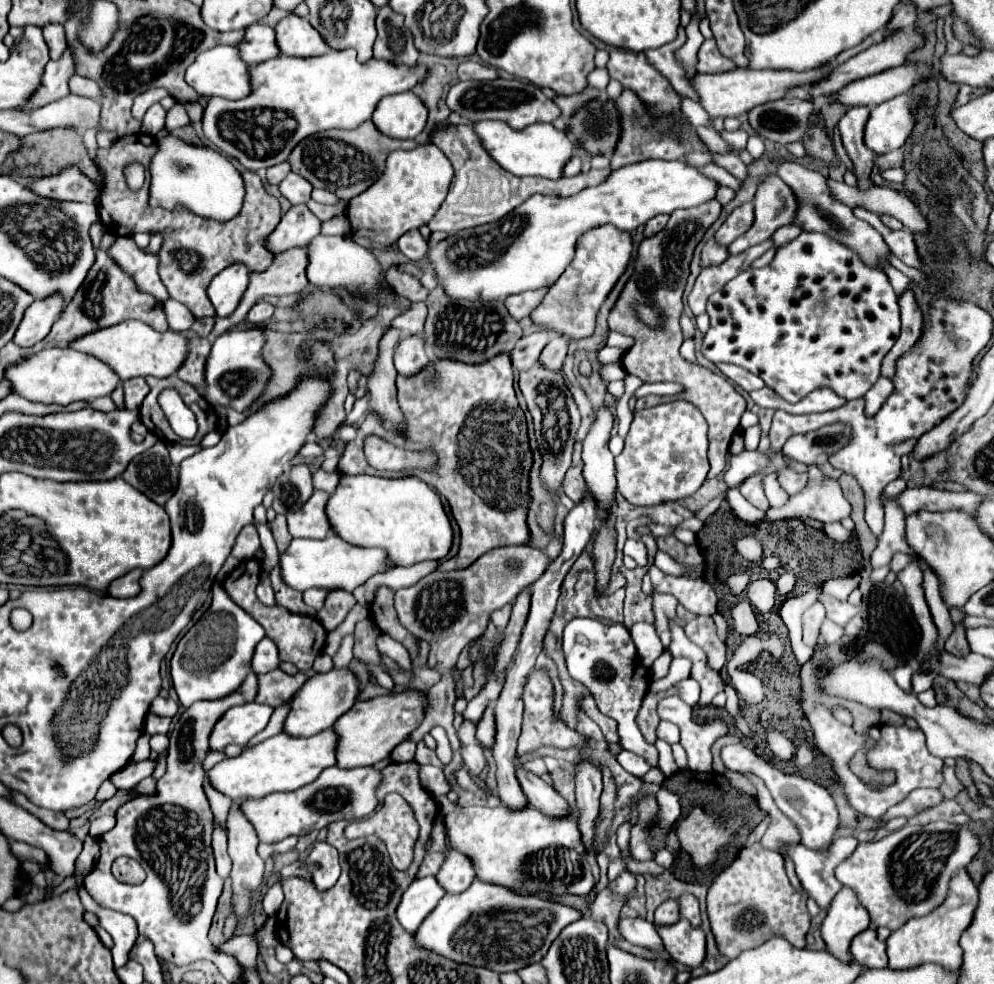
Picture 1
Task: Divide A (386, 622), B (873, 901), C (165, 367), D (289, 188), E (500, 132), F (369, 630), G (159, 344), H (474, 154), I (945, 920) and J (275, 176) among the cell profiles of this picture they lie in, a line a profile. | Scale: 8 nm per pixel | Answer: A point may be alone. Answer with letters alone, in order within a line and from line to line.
A
B
C G
D
E
F
H
I
J

